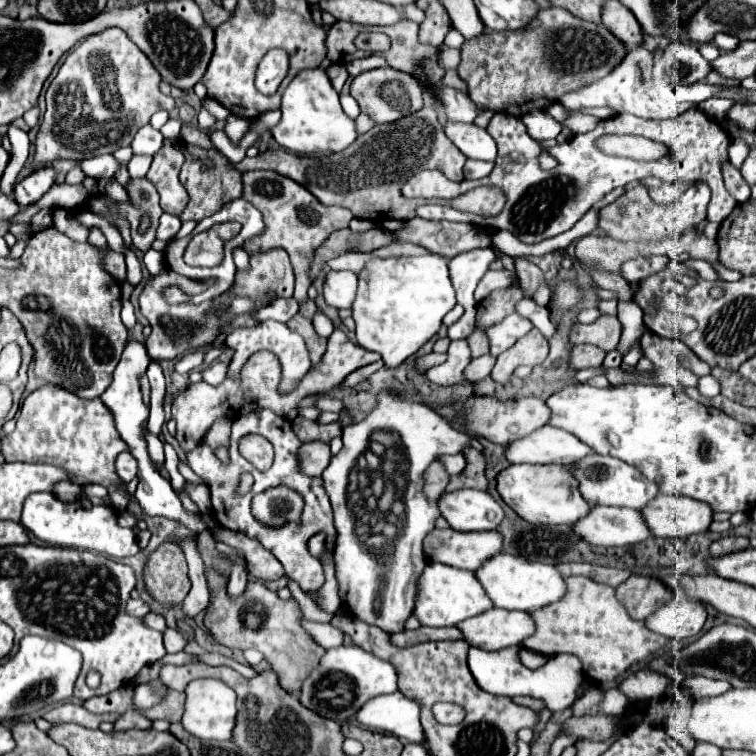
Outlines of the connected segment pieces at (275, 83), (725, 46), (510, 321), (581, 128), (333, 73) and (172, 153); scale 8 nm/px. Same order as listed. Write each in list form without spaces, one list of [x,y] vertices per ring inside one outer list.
[[[282,49],[268,51],[256,71],[256,87],[260,93],[274,95],[288,73],[288,55]]]
[[[718,33],[714,37],[714,45],[722,51],[734,51],[738,45],[740,45],[740,39],[734,37],[734,35],[726,35],[726,33]]]
[[[514,313],[490,329],[490,353],[498,357],[510,349],[522,335],[526,335],[534,325],[522,315]]]
[[[574,111],[568,121],[566,121],[566,127],[572,131],[572,133],[586,133],[586,131],[592,131],[596,125],[598,125],[598,117],[594,115],[586,115],[586,113],[580,113],[580,111]]]
[[[332,63],[332,65],[326,69],[326,73],[328,73],[328,77],[330,77],[332,87],[340,93],[342,87],[344,87],[344,83],[346,83],[346,79],[348,79],[348,73],[346,73],[344,65],[340,65],[340,63]]]
[[[165,139],[162,151],[154,155],[146,179],[158,189],[162,211],[180,215],[188,203],[188,193],[179,181],[179,173],[185,161],[177,140]]]

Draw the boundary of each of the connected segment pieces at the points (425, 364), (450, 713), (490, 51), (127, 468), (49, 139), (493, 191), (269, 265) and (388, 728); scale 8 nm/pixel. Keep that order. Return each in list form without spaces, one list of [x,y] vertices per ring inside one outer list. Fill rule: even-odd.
[[[430,353],[428,355],[422,356],[416,360],[416,370],[419,373],[427,371],[429,368],[442,364],[446,361],[446,354]]]
[[[444,702],[436,703],[432,708],[433,715],[439,723],[458,725],[465,717],[465,711],[460,705]]]
[[[550,7],[542,9],[538,13],[538,19],[534,19],[534,23],[530,23],[526,31],[488,31],[486,39],[474,39],[474,43],[464,43],[458,75],[468,83],[470,99],[476,105],[486,107],[494,113],[514,115],[516,103],[516,111],[520,115],[526,115],[538,109],[544,111],[554,101],[560,101],[562,95],[604,79],[612,69],[616,69],[624,61],[626,53],[626,45],[604,25],[594,25],[574,17],[566,9]]]
[[[124,451],[124,453],[118,455],[118,469],[116,469],[116,473],[118,473],[126,483],[136,477],[136,459],[134,459],[128,451]]]
[[[118,27],[90,35],[74,47],[62,63],[58,75],[46,91],[46,113],[36,137],[30,169],[44,167],[56,159],[82,161],[88,157],[114,153],[132,143],[136,131],[148,125],[150,117],[164,109],[176,107],[174,99],[164,95],[158,85],[162,77],[152,61],[138,49],[136,43]],[[98,79],[116,79],[116,103],[104,101],[104,91]]]
[[[476,187],[476,191],[468,191],[468,195],[460,195],[446,203],[476,215],[496,215],[504,207],[504,195],[496,187]]]
[[[266,251],[266,255],[250,257],[250,271],[238,275],[234,297],[252,297],[260,299],[260,307],[268,305],[266,291],[276,291],[276,297],[292,297],[294,291],[294,273],[286,251]]]
[[[400,691],[370,699],[370,703],[358,711],[356,721],[374,731],[404,737],[410,743],[424,741],[420,727],[420,703],[408,699]]]

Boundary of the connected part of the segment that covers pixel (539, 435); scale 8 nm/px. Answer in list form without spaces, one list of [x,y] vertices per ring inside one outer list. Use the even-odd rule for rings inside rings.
[[[546,425],[506,447],[510,463],[576,463],[592,455],[592,449],[576,435]]]

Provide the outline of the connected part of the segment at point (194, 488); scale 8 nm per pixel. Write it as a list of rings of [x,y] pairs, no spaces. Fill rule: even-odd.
[[[186,483],[186,491],[190,495],[190,499],[198,505],[198,509],[202,513],[210,513],[212,511],[212,503],[210,503],[210,489],[206,485],[190,485]]]

